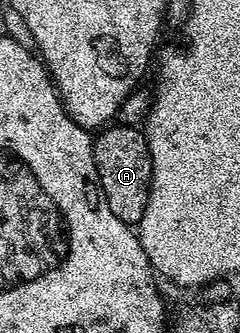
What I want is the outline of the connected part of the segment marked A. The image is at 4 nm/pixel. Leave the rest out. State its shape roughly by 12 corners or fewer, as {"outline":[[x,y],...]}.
{"outline":[[97,131],[92,161],[114,218],[139,225],[152,185],[143,131]]}

